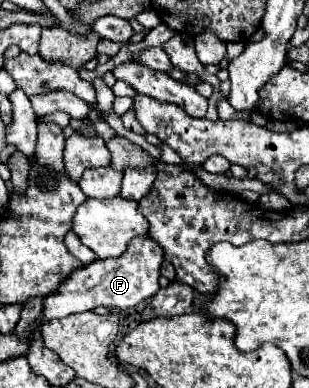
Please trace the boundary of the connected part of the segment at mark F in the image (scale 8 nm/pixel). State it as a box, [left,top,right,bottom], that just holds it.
[42,237,164,321]

